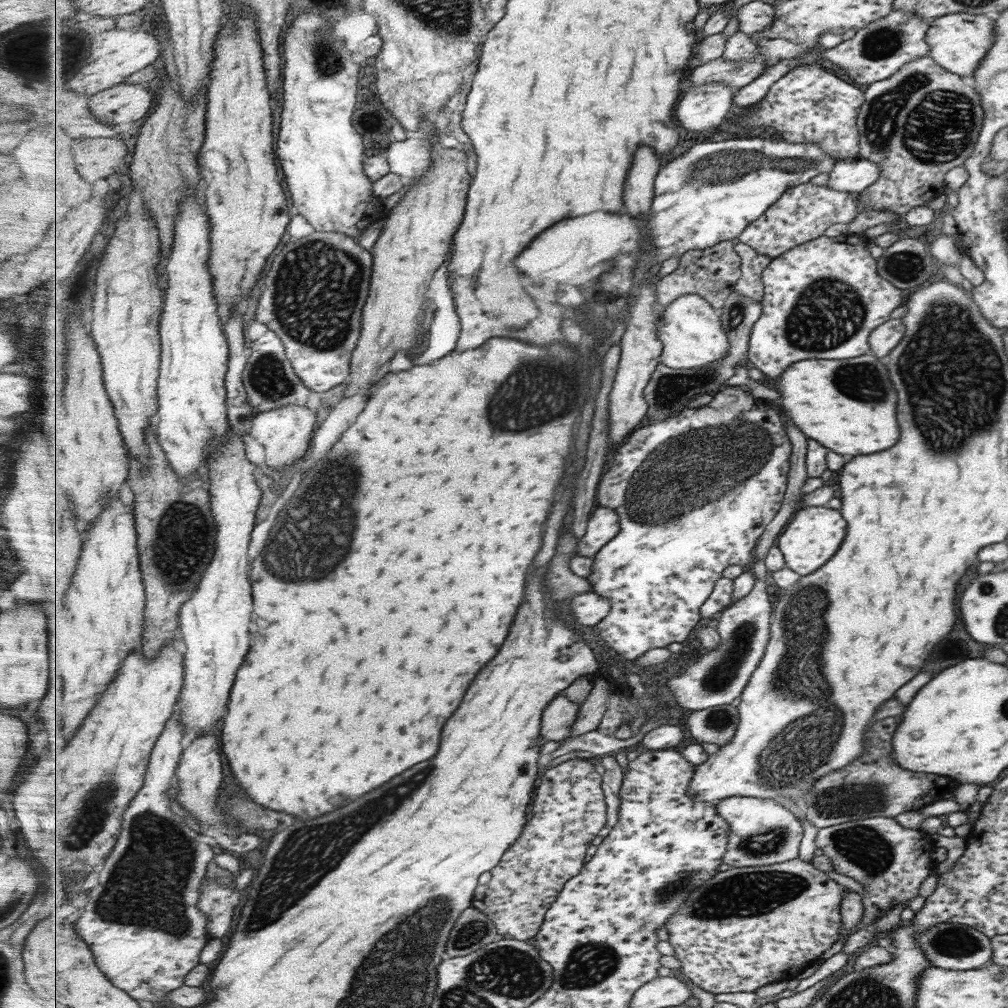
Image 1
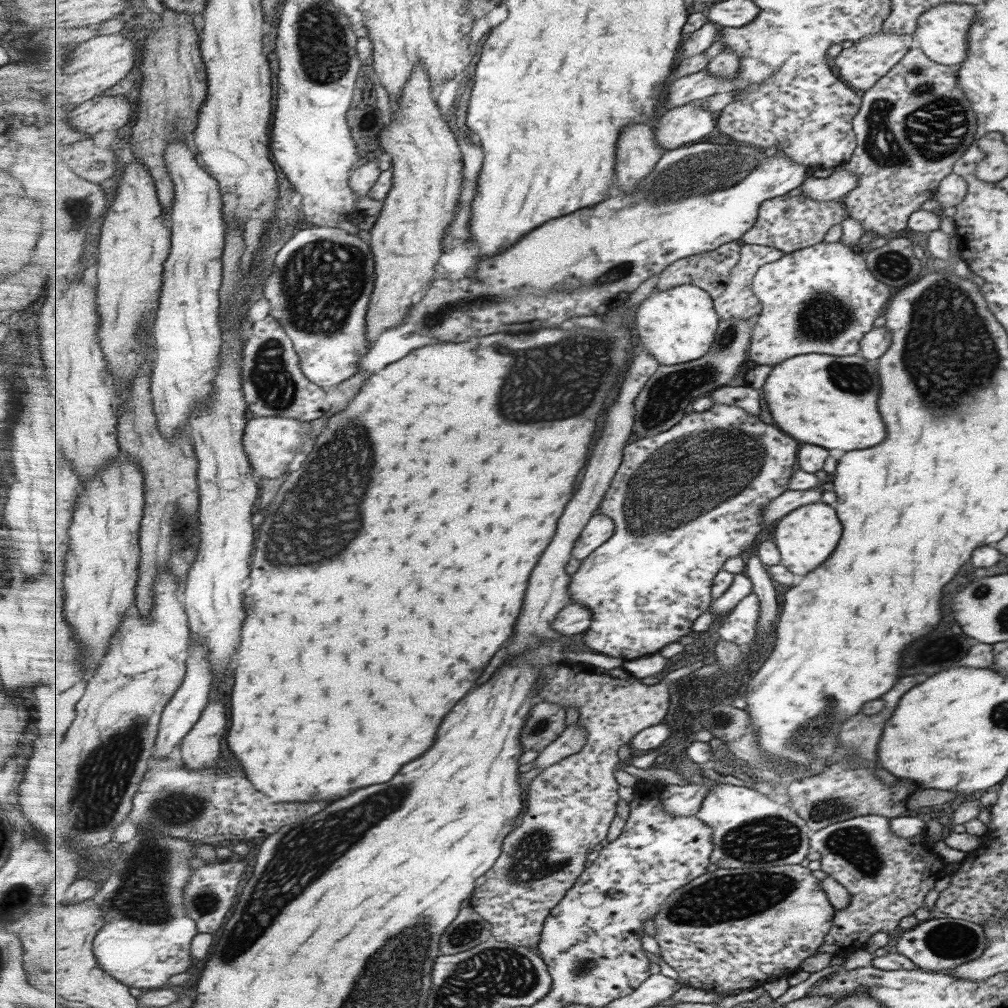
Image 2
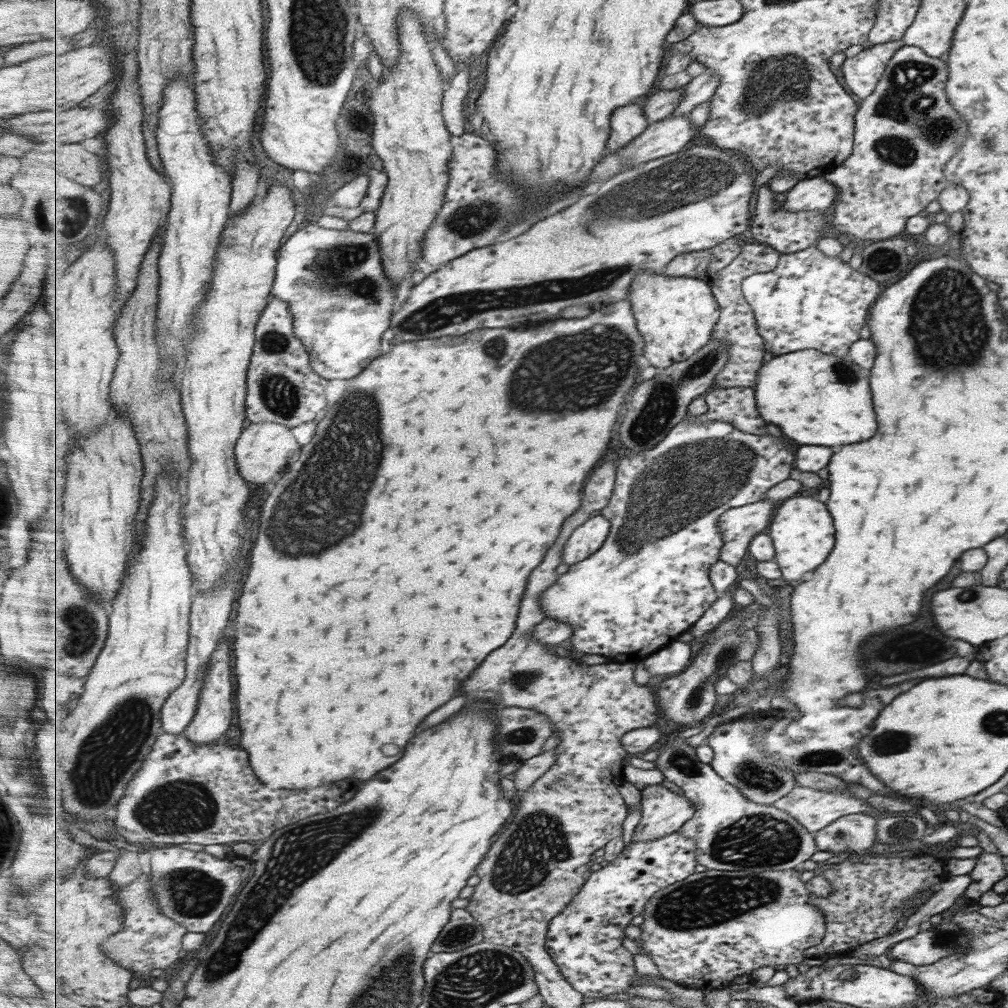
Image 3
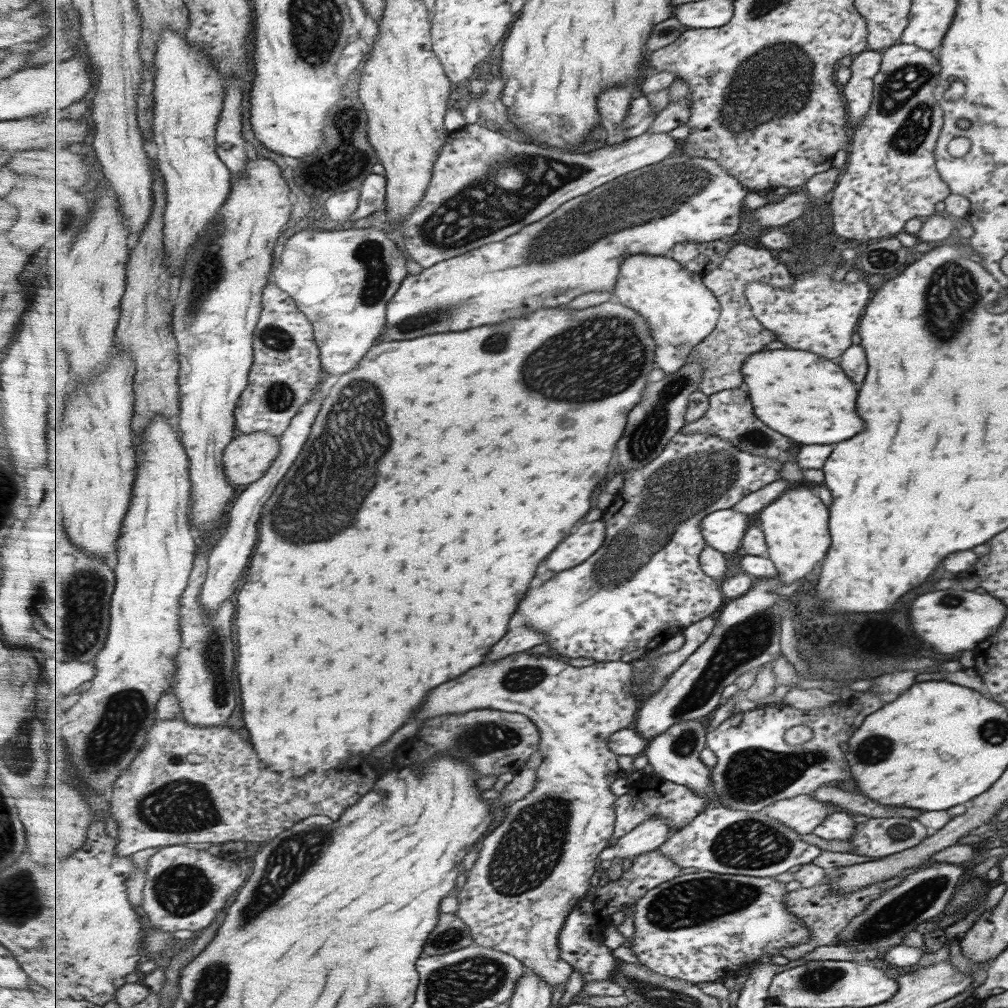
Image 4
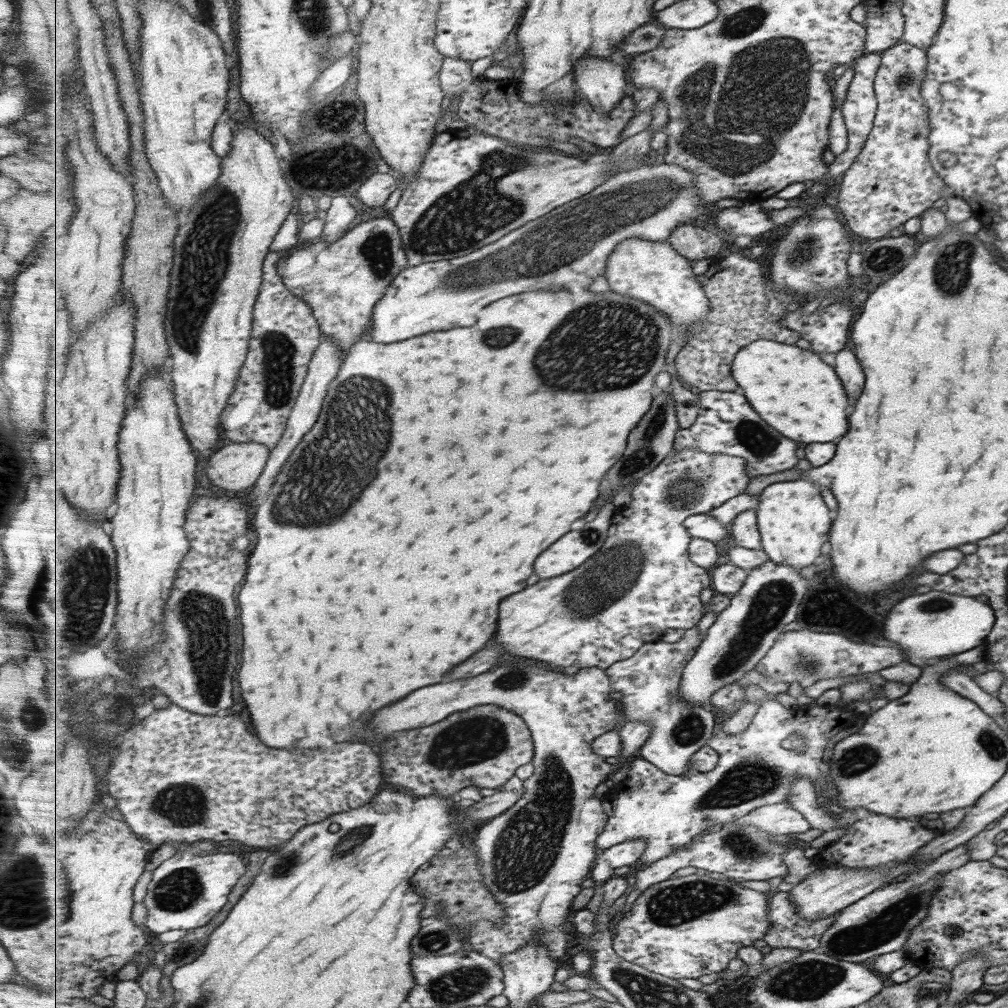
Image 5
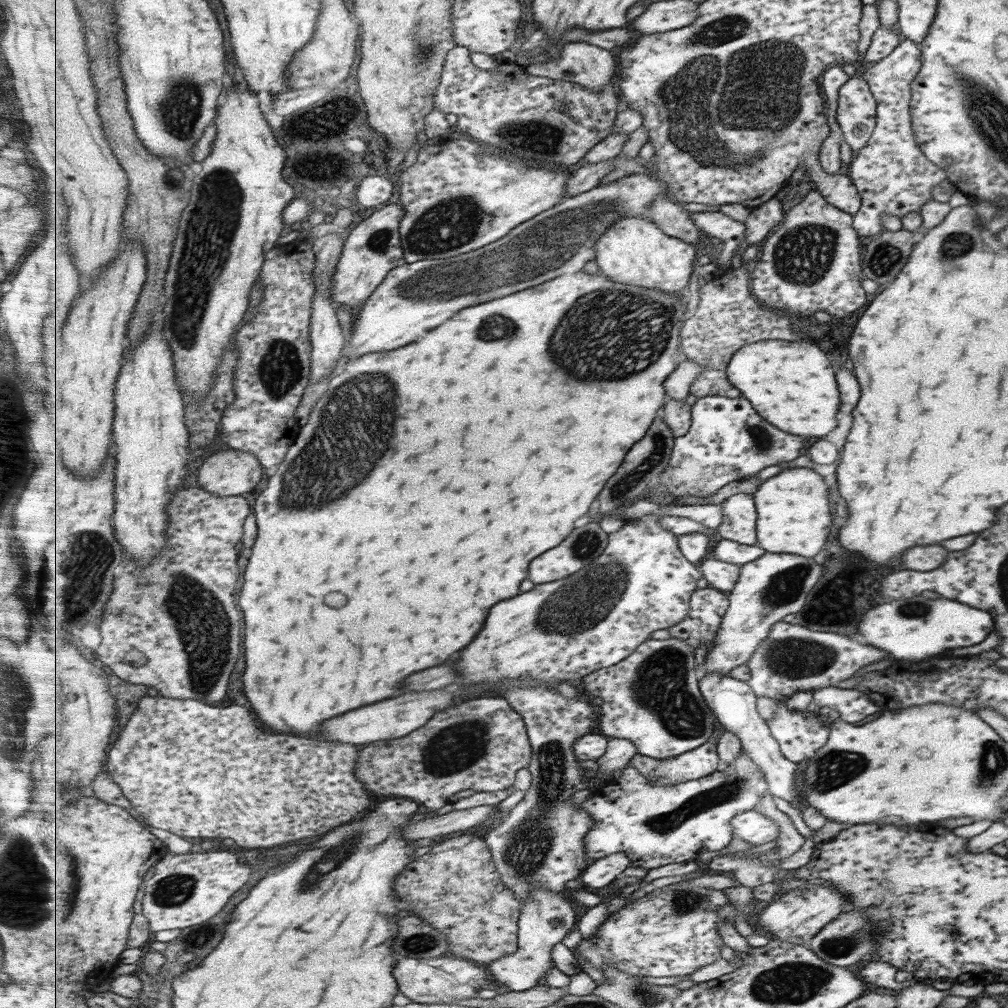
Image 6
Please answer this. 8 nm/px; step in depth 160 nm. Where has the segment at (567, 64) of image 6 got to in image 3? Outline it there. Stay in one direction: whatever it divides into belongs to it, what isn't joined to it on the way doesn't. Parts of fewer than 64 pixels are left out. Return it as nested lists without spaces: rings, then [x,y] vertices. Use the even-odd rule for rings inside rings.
[[[637,104],[622,106],[612,114],[612,132],[608,140],[608,153],[621,150],[649,126],[644,109]]]

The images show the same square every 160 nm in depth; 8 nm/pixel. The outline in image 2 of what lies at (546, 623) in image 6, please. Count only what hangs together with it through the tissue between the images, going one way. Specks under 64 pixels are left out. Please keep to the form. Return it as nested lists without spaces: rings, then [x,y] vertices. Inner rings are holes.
[[[714,404],[711,409],[705,412],[691,410],[683,420],[677,423],[677,430],[673,428],[673,430],[669,429],[661,434],[641,438],[625,447],[622,467],[617,471],[616,477],[601,503],[601,513],[609,515],[615,521],[616,533],[603,546],[600,546],[595,553],[582,561],[580,567],[572,574],[572,602],[584,604],[592,612],[591,626],[582,638],[584,644],[599,653],[613,658],[621,658],[623,661],[641,658],[646,654],[659,653],[661,648],[665,648],[667,644],[677,642],[679,638],[683,638],[689,632],[694,631],[696,620],[710,610],[712,606],[712,588],[717,574],[723,570],[724,564],[730,558],[747,554],[745,550],[749,549],[749,546],[757,540],[755,534],[759,534],[763,527],[767,525],[764,522],[765,508],[769,506],[771,501],[775,501],[777,497],[781,497],[784,492],[789,490],[789,483],[794,472],[796,472],[795,464],[799,461],[797,440],[783,434],[779,428],[775,428],[771,424],[763,424],[757,416],[749,414],[747,410],[739,406]],[[719,416],[727,418],[727,426],[719,428],[715,424],[715,420],[719,420]],[[681,428],[701,428],[701,432],[687,434],[685,438],[681,438],[681,436],[675,438],[677,430],[681,430]],[[661,436],[673,436],[673,438],[669,442],[661,444]]]

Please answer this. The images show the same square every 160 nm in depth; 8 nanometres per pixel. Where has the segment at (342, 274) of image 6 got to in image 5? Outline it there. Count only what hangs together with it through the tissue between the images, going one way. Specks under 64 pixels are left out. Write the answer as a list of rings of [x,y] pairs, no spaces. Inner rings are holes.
[[[375,217],[359,223],[337,240],[337,243],[329,244],[325,240],[314,239],[300,242],[286,253],[288,256],[279,264],[281,278],[293,294],[312,307],[323,334],[333,337],[341,345],[343,360],[349,348],[357,341],[372,337],[376,306],[387,294],[389,286],[396,280],[397,275],[409,267],[408,252],[404,248],[400,227],[388,217]]]

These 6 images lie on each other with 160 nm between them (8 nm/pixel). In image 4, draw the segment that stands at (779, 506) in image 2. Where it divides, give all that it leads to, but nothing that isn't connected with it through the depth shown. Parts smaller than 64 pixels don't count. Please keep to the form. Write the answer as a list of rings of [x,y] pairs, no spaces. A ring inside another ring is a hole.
[[[733,509],[708,514],[701,527],[708,544],[723,554],[733,554],[742,547],[742,540],[751,526],[751,516]]]

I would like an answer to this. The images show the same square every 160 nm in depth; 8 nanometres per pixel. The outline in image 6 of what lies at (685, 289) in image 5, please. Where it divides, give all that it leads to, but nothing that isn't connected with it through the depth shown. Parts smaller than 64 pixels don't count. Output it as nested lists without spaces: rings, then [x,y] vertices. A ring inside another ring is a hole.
[[[627,217],[617,221],[609,234],[605,234],[597,242],[597,260],[599,273],[611,277],[615,282],[625,282],[625,284],[637,284],[647,289],[657,289],[663,294],[682,298],[683,290],[689,284],[689,278],[693,274],[693,267],[697,261],[697,250],[693,244],[683,242],[683,239],[673,238],[672,235],[665,234],[664,230],[654,220],[647,217]]]

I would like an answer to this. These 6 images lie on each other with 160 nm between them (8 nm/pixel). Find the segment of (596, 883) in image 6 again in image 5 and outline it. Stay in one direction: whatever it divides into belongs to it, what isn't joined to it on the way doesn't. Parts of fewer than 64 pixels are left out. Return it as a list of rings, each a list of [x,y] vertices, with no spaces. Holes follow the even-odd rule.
[[[638,838],[613,846],[612,849],[601,851],[592,868],[591,878],[597,884],[603,885],[614,876],[617,868],[630,867],[640,860],[645,854],[645,850],[647,850],[646,840]]]

